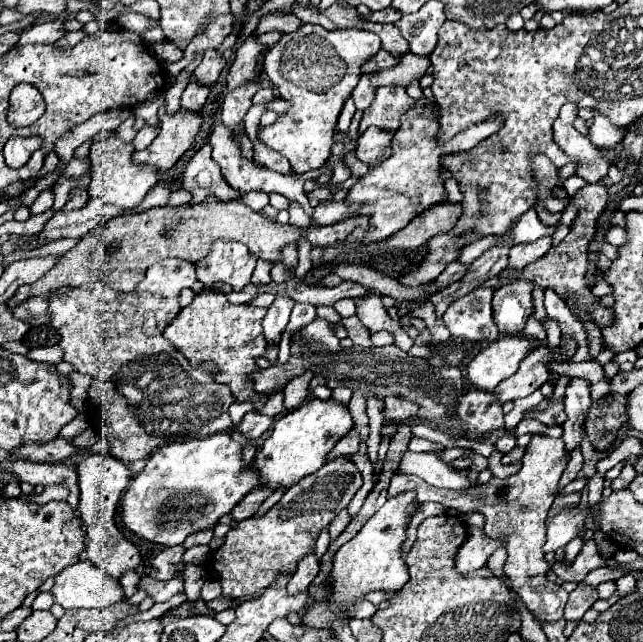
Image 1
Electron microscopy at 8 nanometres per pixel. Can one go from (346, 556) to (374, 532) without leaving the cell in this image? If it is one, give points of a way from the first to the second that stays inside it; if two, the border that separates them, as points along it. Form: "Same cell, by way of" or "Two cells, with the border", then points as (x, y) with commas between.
Same cell, by way of (361, 548)

